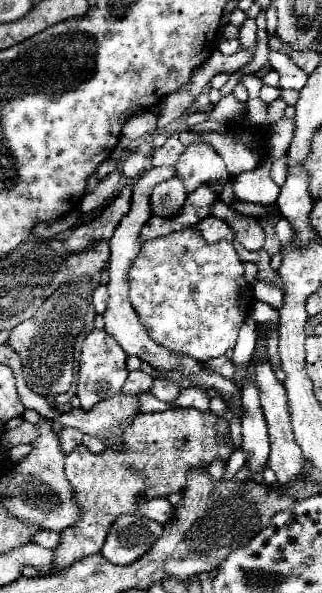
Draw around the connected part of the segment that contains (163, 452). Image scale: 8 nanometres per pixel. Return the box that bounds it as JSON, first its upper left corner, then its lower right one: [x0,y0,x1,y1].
[51,407,233,573]

